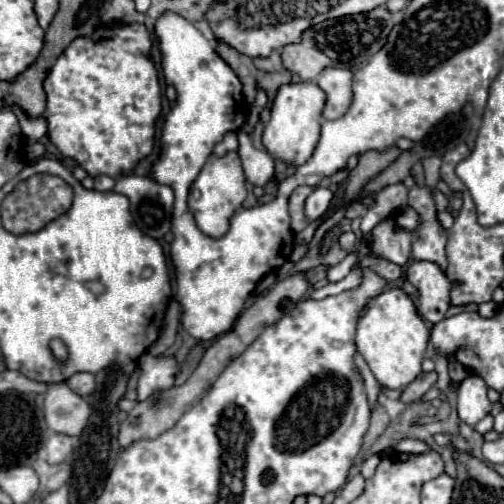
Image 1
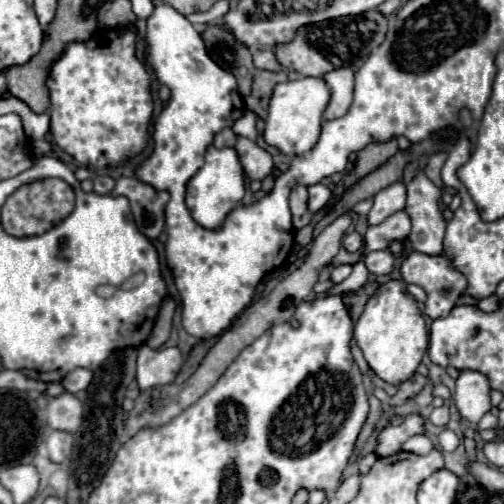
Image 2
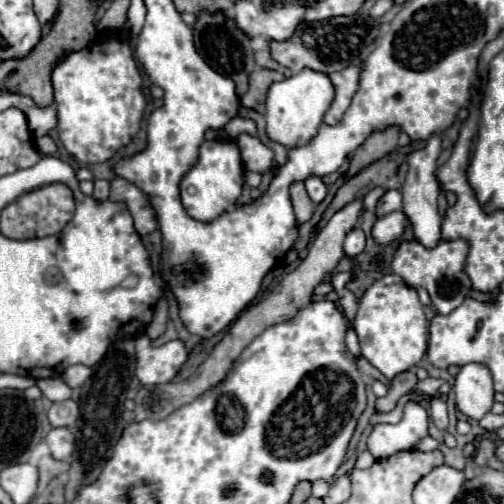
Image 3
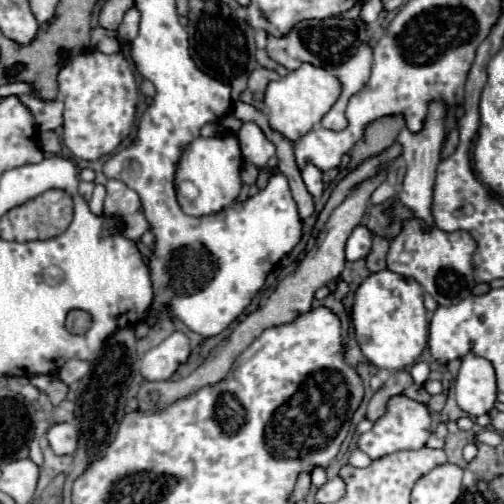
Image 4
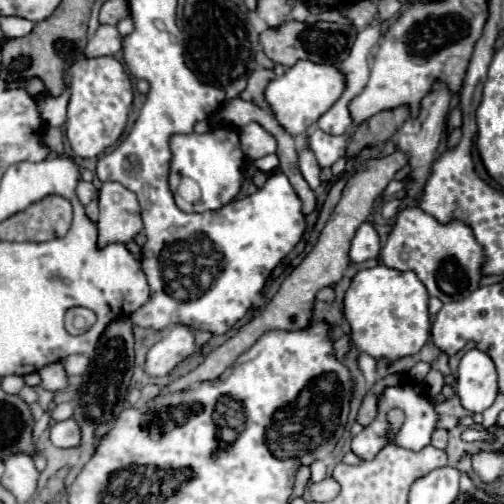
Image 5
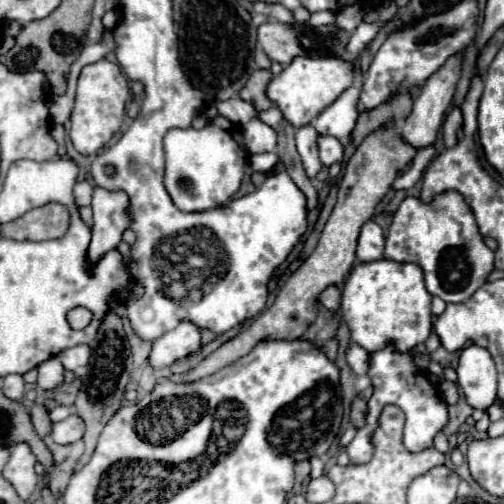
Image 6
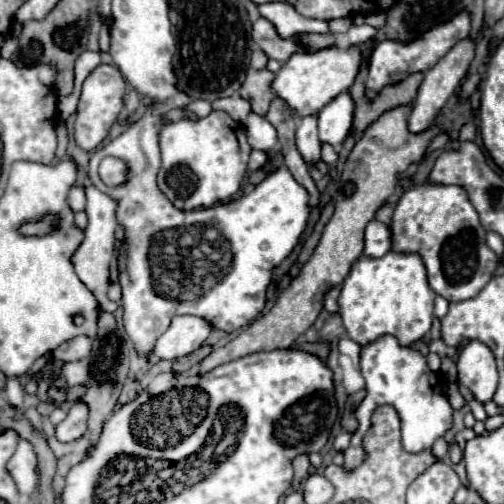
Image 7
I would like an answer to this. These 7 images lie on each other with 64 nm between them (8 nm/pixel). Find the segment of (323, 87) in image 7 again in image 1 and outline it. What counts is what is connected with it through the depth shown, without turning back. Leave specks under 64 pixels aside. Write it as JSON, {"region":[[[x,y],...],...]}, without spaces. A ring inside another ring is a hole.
{"region":[[[300,82],[280,86],[272,104],[270,122],[266,124],[262,136],[262,144],[270,152],[270,156],[282,160],[288,166],[302,166],[312,156],[316,140],[320,138],[322,108],[324,108],[324,92],[316,84]]]}

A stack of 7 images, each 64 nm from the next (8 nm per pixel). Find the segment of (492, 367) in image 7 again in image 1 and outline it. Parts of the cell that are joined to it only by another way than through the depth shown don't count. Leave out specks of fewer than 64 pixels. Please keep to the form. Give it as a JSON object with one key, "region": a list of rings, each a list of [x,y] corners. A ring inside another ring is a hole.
{"region":[[[472,374],[458,384],[458,416],[468,426],[474,426],[490,414],[492,402],[486,396],[488,386],[480,376]]]}

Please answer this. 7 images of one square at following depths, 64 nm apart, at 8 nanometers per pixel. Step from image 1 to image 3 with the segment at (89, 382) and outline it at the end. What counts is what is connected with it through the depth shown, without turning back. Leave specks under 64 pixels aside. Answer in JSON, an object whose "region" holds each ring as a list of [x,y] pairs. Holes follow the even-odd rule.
{"region":[[[76,364],[76,366],[72,366],[72,368],[66,368],[66,370],[64,370],[62,380],[64,380],[70,388],[80,388],[80,386],[88,380],[88,376],[90,376],[90,374],[92,374],[92,370],[90,370],[88,366]]]}

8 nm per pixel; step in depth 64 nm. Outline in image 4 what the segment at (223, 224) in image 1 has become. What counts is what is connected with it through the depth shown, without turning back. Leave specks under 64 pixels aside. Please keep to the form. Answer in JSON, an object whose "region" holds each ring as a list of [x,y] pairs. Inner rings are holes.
{"region":[[[222,134],[216,138],[196,138],[186,150],[180,160],[178,172],[176,172],[176,186],[190,182],[198,188],[196,198],[188,198],[182,192],[178,194],[178,202],[182,210],[190,216],[210,216],[226,206],[230,206],[242,188],[241,172],[243,167],[243,157],[240,156],[240,146],[234,134]]]}

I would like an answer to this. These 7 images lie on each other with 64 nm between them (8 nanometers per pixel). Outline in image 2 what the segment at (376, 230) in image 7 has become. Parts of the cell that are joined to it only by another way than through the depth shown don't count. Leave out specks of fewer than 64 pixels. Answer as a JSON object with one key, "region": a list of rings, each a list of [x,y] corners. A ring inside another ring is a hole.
{"region":[[[348,232],[344,238],[342,238],[342,246],[348,250],[348,252],[356,252],[360,250],[362,246],[362,236],[358,232]]]}

